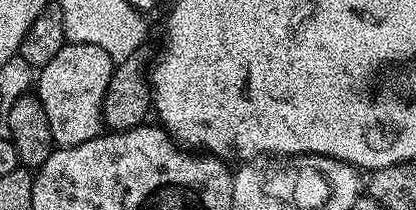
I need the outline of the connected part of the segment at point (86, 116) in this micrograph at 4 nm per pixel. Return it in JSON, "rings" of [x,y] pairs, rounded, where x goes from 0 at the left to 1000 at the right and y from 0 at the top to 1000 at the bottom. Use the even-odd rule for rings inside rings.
{"rings":[[[166,200],[149,238],[132,248],[132,286],[123,286],[123,305],[96,319],[84,371],[84,457],[103,495],[103,533],[113,533],[113,590],[123,590],[123,648],[139,700],[209,686],[209,667],[245,633],[243,519],[274,319],[272,276],[257,267],[248,229],[228,229],[228,210],[197,200]]]}

